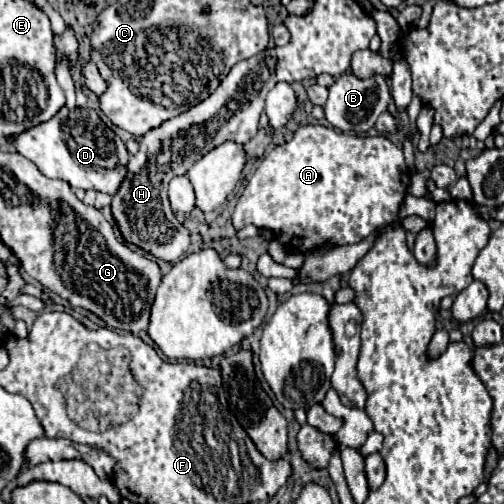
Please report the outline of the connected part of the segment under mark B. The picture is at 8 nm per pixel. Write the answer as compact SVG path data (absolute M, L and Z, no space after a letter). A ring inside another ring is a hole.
M342 74L330 86L330 96L328 102L324 104L326 120L342 132L356 132L356 134L368 132L370 128L374 128L376 118L388 108L390 98L392 96L390 96L388 80L382 74L374 74L370 78L356 78L354 74Z

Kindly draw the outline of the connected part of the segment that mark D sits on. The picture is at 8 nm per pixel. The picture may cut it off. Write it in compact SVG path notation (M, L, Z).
M62 106L48 122L32 126L10 138L10 144L48 178L66 180L72 188L94 188L98 192L116 194L120 180L124 180L128 150L124 142L108 130L92 108L66 108Z

